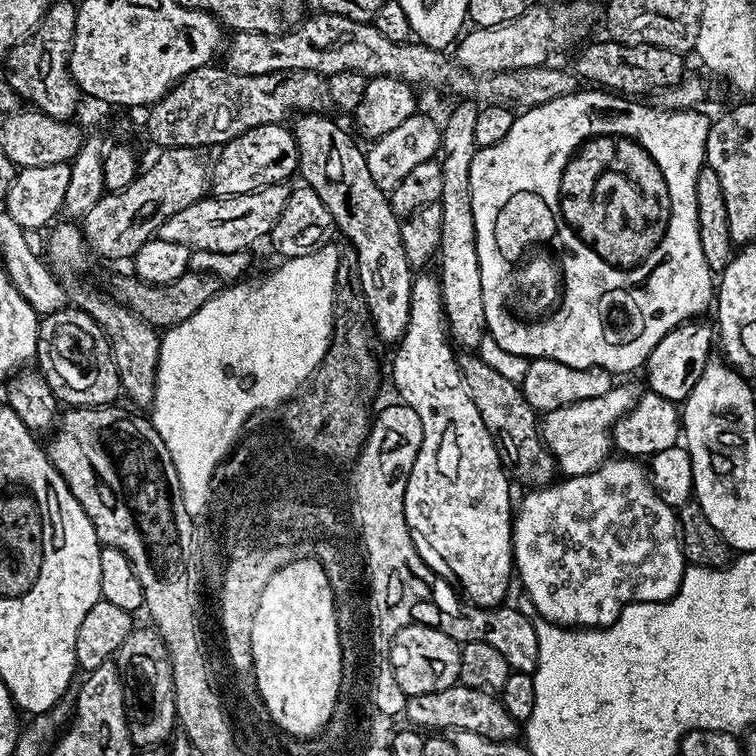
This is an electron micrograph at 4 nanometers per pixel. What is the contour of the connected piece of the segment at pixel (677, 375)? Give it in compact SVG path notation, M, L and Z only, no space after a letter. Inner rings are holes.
M693 318L684 321L670 334L650 350L648 359L643 365L642 373L648 379L647 391L656 395L661 395L673 402L681 402L700 384L700 379L704 376L704 371L708 368L708 355L714 352L714 328L711 323L707 324L707 319Z

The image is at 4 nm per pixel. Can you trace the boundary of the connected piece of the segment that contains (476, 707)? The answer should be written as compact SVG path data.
M457 682L446 690L434 690L434 694L409 696L406 702L403 719L418 730L444 730L440 728L460 728L461 733L469 736L481 736L483 740L508 742L518 732L518 722L510 718L506 706L490 692L474 690L470 686Z

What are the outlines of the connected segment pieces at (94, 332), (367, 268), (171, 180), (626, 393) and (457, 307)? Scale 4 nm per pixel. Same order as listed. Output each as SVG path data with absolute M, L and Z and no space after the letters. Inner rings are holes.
M75 306L63 308L52 316L45 316L40 320L35 363L38 365L38 371L46 378L57 401L64 403L65 400L65 405L99 408L111 405L115 401L112 399L121 395L118 370L114 366L114 358L106 334L95 320L91 320L87 314Z
M313 110L295 117L294 131L300 158L298 176L318 194L318 198L322 198L337 229L352 243L351 251L358 265L358 286L368 286L367 290L370 290L370 294L362 294L364 301L378 304L374 308L380 314L380 324L374 330L392 330L392 336L383 340L385 345L392 346L398 342L398 332L408 329L410 314L410 298L400 298L398 276L404 284L406 280L414 279L414 269L408 264L406 250L402 250L401 221L394 214L391 199L370 178L365 149L352 141L353 133L320 114Z
M166 148L159 153L156 164L152 164L148 169L141 171L126 190L117 192L105 191L104 197L98 202L94 202L91 210L86 210L82 218L82 231L85 240L88 241L89 249L100 256L105 256L108 260L131 261L136 255L136 251L144 245L147 240L153 239L157 235L159 228L172 214L178 213L186 206L196 200L206 196L210 188L210 168L202 157L201 149L198 148Z
M617 383L598 398L586 398L570 406L558 406L558 410L543 413L540 420L540 436L550 454L556 459L556 467L565 477L590 474L599 464L609 459L613 451L612 428L615 423L636 405L641 389L632 384Z
M467 98L461 99L449 114L446 122L441 127L441 164L443 166L442 198L440 209L442 210L442 233L439 242L438 279L443 294L444 312L446 324L451 337L466 350L479 349L481 342L486 338L487 328L485 326L485 306L482 297L482 274L481 266L478 264L477 232L474 228L473 214L473 192L470 190L470 163L474 154L478 151L474 135L477 134L477 120L479 114L479 103Z

